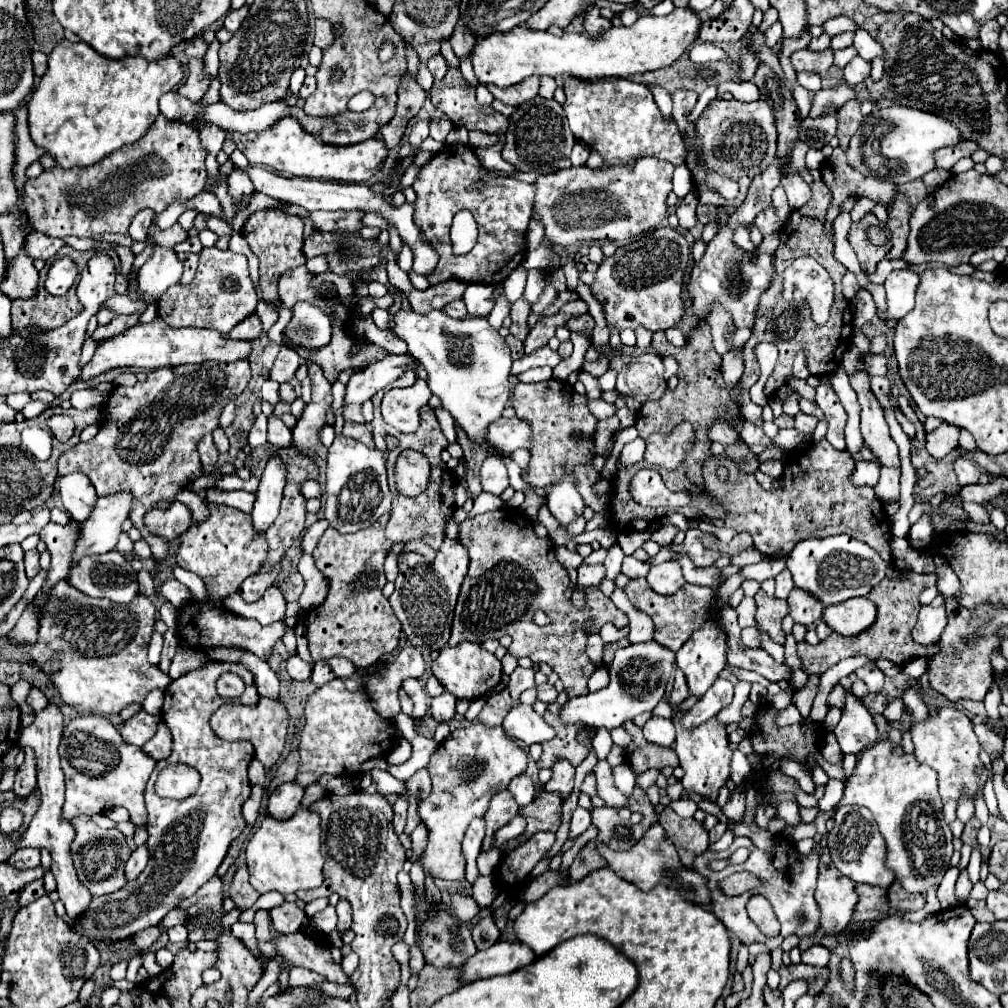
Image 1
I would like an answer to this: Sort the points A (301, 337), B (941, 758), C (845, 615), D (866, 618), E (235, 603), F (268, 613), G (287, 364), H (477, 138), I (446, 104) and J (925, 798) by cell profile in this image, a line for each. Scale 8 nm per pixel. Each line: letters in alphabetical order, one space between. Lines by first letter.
A
B
C D
E F
G
H
I
J

